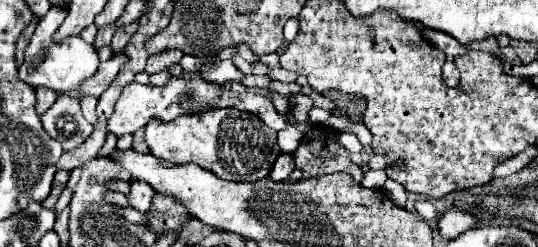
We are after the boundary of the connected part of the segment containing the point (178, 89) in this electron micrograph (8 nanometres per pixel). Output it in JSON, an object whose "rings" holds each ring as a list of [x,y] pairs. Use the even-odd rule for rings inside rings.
{"rings":[[[199,72],[197,74],[183,74],[183,78],[171,78],[171,82],[167,86],[143,86],[143,84],[129,84],[127,88],[123,88],[117,104],[115,104],[115,112],[111,114],[111,120],[107,120],[107,130],[111,134],[115,134],[117,138],[121,138],[123,134],[135,134],[139,128],[143,128],[149,120],[163,120],[163,122],[169,122],[173,120],[175,116],[181,116],[181,114],[187,114],[187,110],[191,112],[197,112],[197,110],[203,110],[203,108],[239,108],[239,110],[245,110],[245,112],[251,112],[255,116],[259,116],[269,128],[273,130],[283,130],[287,126],[285,118],[275,110],[273,102],[261,94],[237,94],[237,92],[231,92],[231,90],[225,90],[221,92],[221,86],[219,84],[211,84],[211,82],[205,82]]]}

